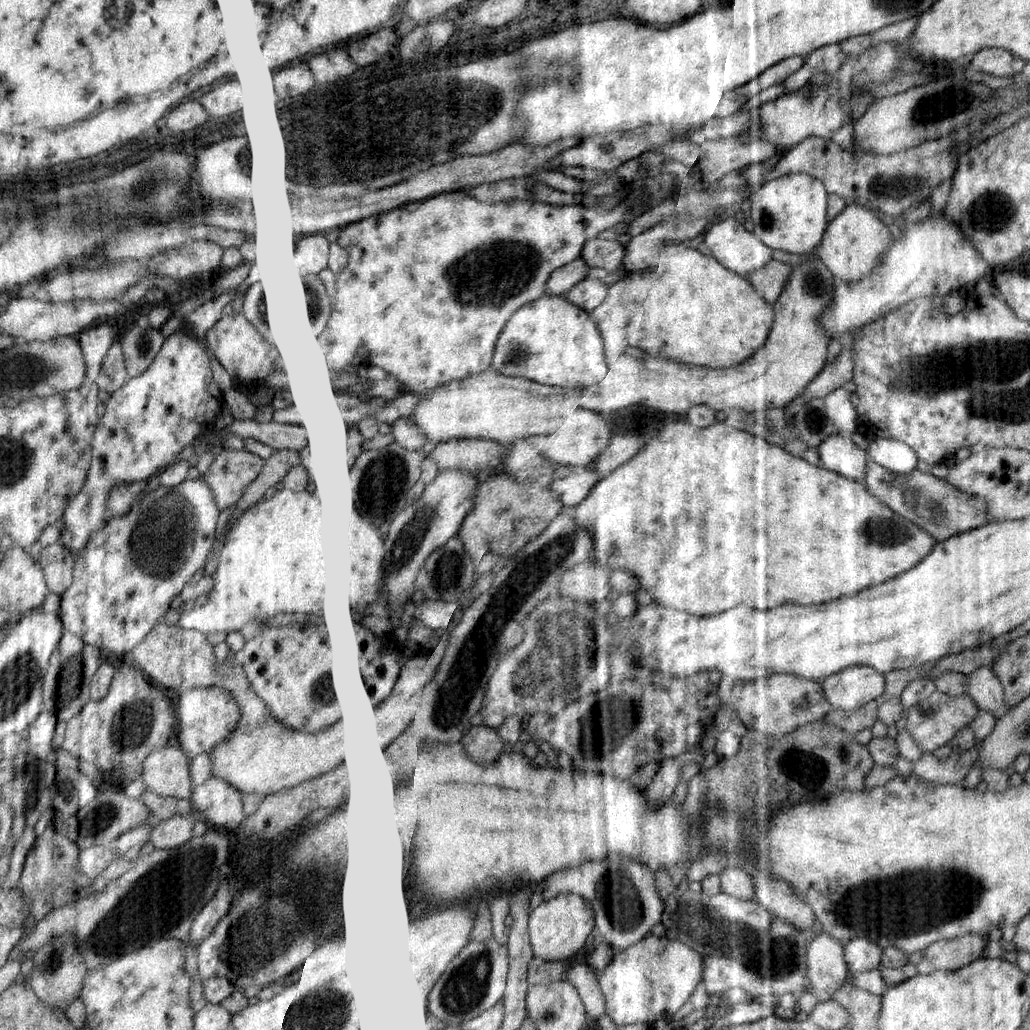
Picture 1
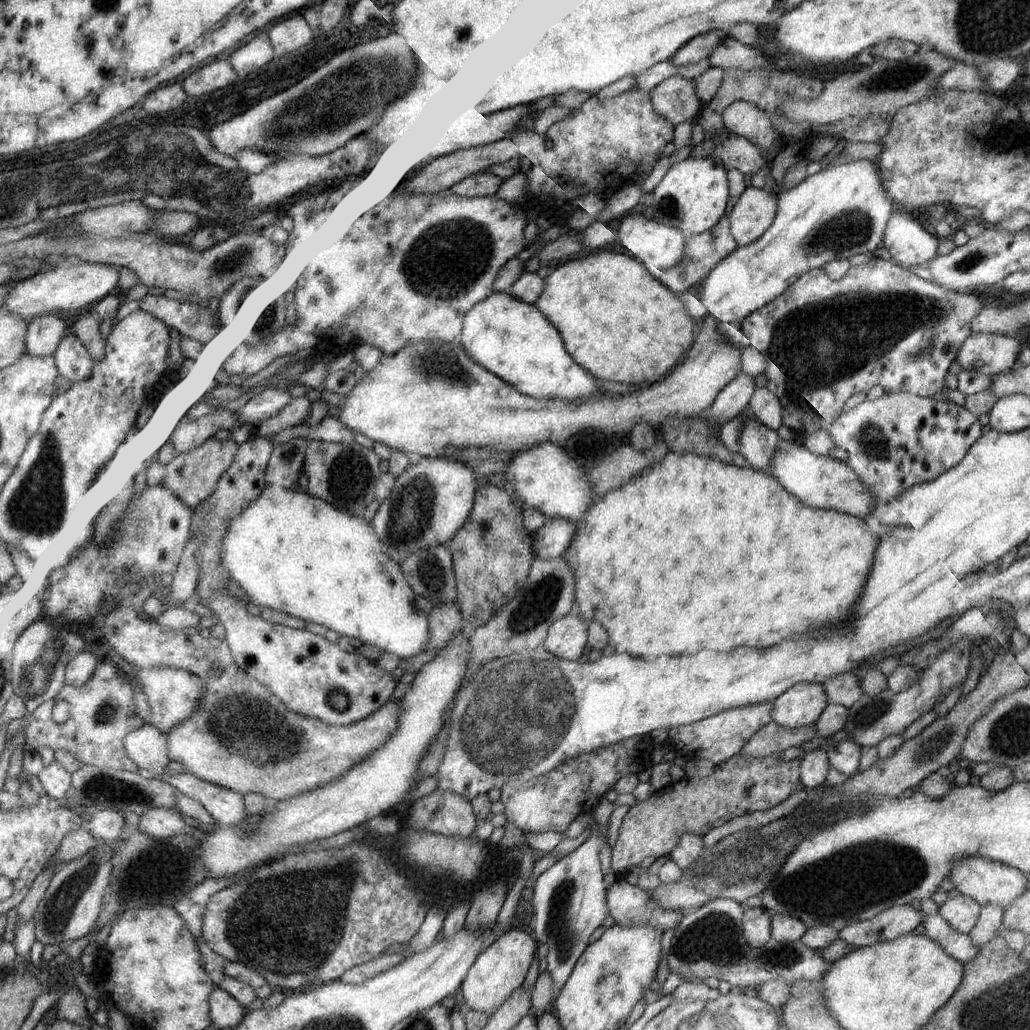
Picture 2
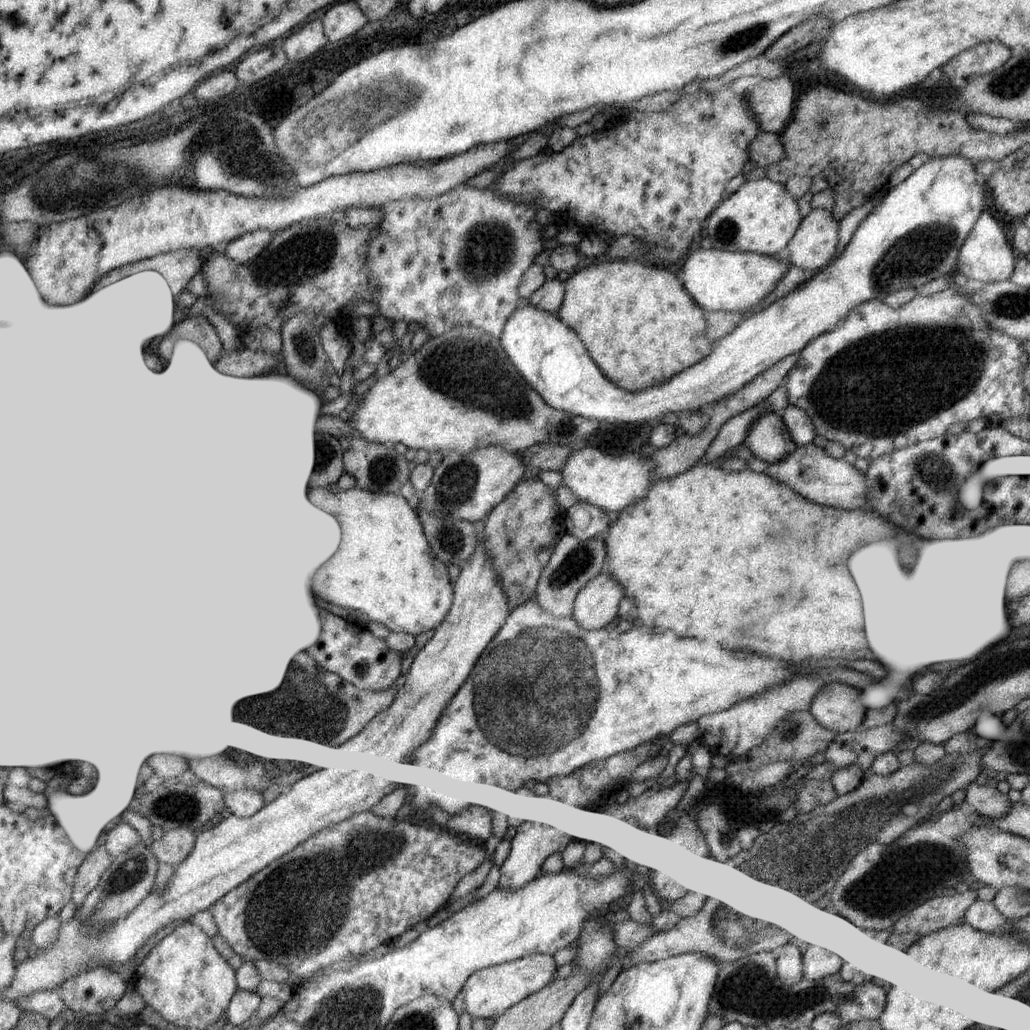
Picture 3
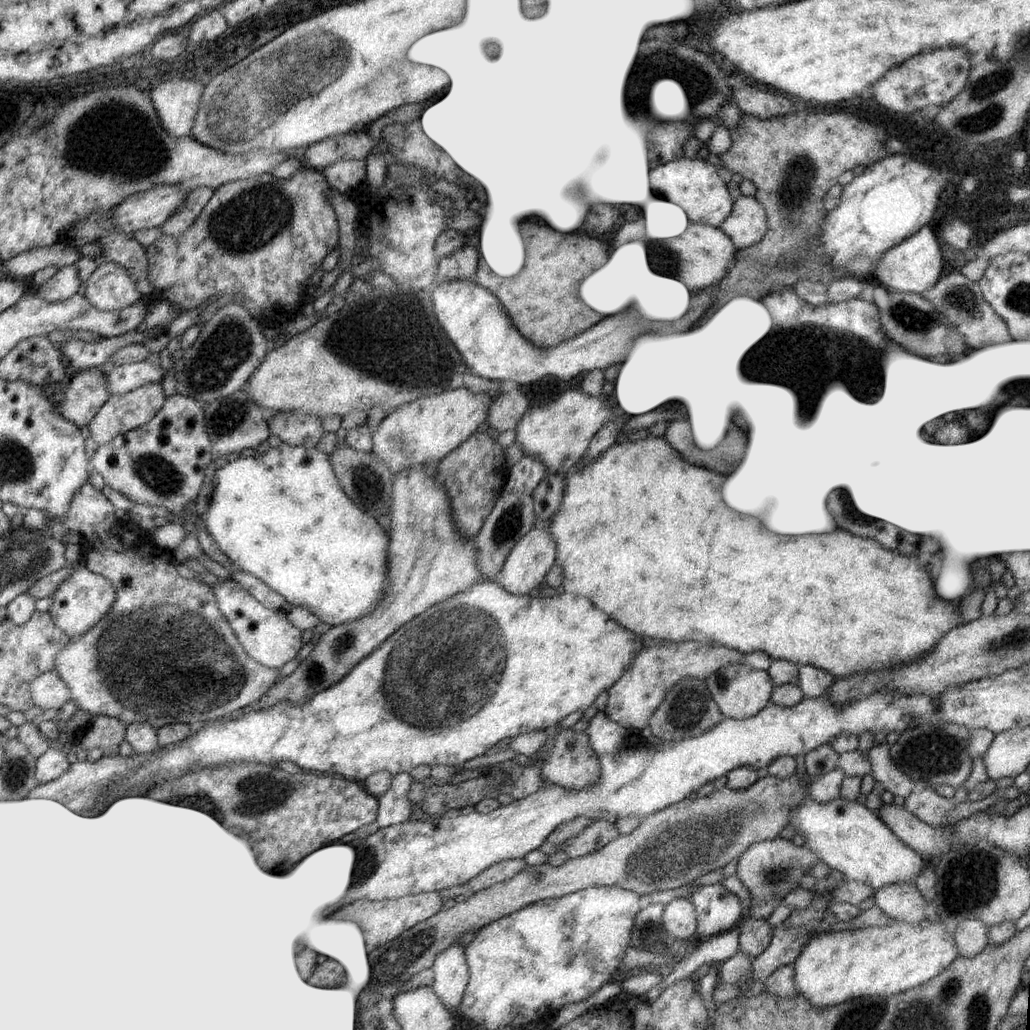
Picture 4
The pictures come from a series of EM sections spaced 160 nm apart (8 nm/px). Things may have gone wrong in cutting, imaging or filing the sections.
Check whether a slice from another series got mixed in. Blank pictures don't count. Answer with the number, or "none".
none

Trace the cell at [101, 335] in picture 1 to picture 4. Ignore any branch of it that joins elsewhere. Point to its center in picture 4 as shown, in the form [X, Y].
[2, 296]

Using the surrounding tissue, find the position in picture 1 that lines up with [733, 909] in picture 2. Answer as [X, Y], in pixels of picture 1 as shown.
[797, 928]

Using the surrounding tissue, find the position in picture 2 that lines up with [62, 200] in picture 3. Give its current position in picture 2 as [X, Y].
[5, 212]

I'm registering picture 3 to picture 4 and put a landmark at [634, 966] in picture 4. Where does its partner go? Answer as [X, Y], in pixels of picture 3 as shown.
[734, 1025]

